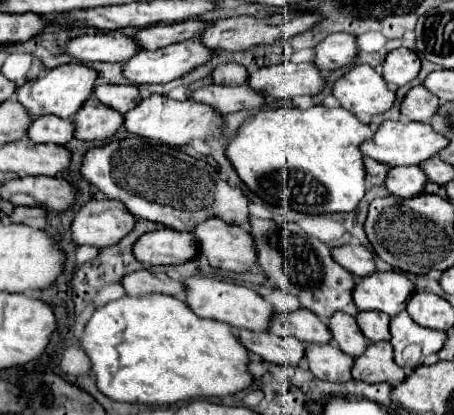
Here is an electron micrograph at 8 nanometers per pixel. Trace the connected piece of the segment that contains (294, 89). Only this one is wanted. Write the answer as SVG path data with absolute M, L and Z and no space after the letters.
M285 61L249 73L247 85L265 97L291 101L297 95L317 95L323 89L323 79L311 63Z

